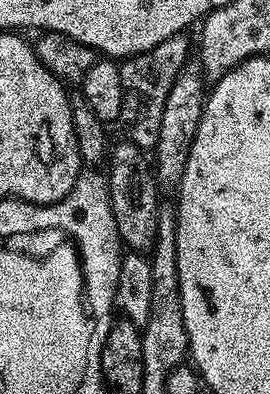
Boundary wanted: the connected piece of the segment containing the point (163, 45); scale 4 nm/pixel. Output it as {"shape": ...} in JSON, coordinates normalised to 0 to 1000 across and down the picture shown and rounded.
{"shape":[[[689,86],[641,91],[593,107],[593,117],[563,117],[563,127],[448,155],[452,221],[526,261],[526,277],[500,289],[474,335],[474,353],[511,376],[563,381],[593,350],[593,289],[607,289],[607,249],[622,249],[622,228],[637,228],[652,188],[707,150],[696,94]]]}

